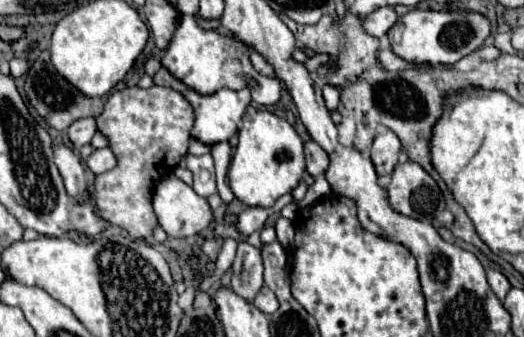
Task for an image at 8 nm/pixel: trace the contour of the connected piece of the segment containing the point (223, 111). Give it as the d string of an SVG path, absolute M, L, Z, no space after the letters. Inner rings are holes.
M162 68L156 76L154 76L154 84L158 86L168 86L180 94L184 94L184 98L188 98L188 102L192 104L194 108L194 114L196 114L196 120L194 120L194 128L192 128L192 136L198 138L200 142L204 144L216 144L216 142L222 142L222 140L230 140L234 136L234 132L238 130L238 124L246 112L246 108L250 106L252 98L250 98L250 90L248 88L242 88L242 90L228 90L228 88L222 88L210 96L204 96L204 94L198 94L194 92L192 88L188 88L186 84L182 84L178 78L174 78L166 68Z

